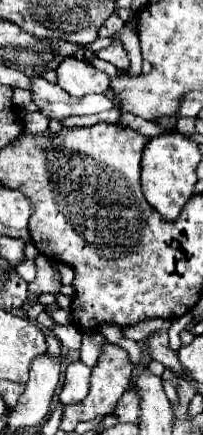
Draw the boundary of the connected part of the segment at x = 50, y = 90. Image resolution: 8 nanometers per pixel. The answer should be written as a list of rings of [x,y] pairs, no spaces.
[[[31,76],[31,94],[39,112],[51,120],[65,120],[70,116],[98,114],[111,108],[119,108],[104,94],[74,98],[57,84],[45,82],[45,78],[41,76]]]

